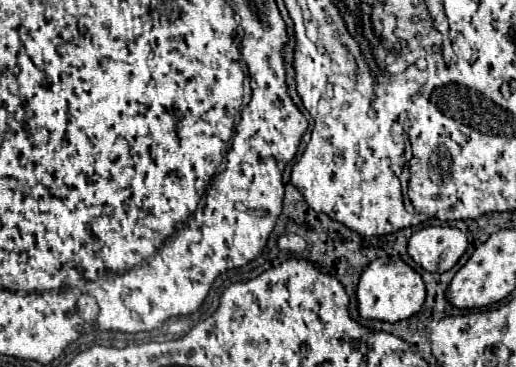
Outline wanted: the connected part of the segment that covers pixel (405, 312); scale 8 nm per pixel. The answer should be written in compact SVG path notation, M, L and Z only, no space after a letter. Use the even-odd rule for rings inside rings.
M399 257L375 259L369 263L369 267L363 271L359 279L357 303L359 303L359 313L365 319L379 319L389 323L409 319L411 315L421 311L425 303L425 283L421 275Z

